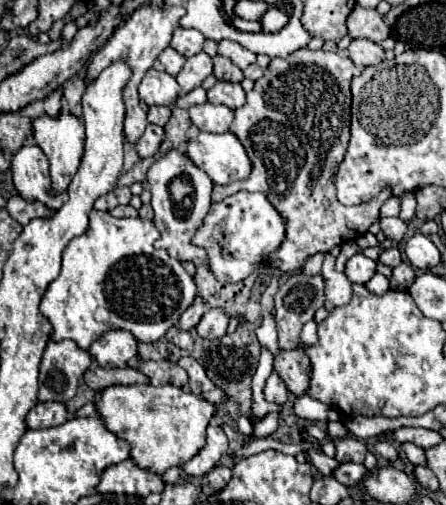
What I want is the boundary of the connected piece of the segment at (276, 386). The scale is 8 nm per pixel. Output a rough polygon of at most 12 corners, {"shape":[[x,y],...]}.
{"shape":[[272,373],[264,385],[264,397],[272,403],[286,403],[288,389]]}

